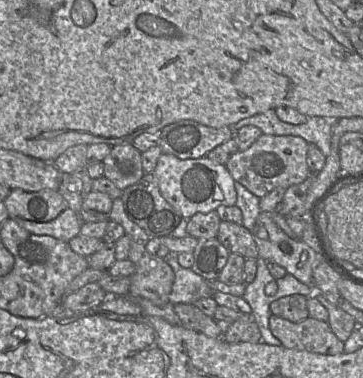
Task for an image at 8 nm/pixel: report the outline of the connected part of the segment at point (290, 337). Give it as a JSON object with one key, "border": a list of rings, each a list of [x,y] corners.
{"border":[[[271,314],[269,328],[275,336],[288,349],[306,351],[315,354],[335,356],[344,352],[344,343],[332,332],[328,322],[308,317],[299,323],[292,323]]]}

